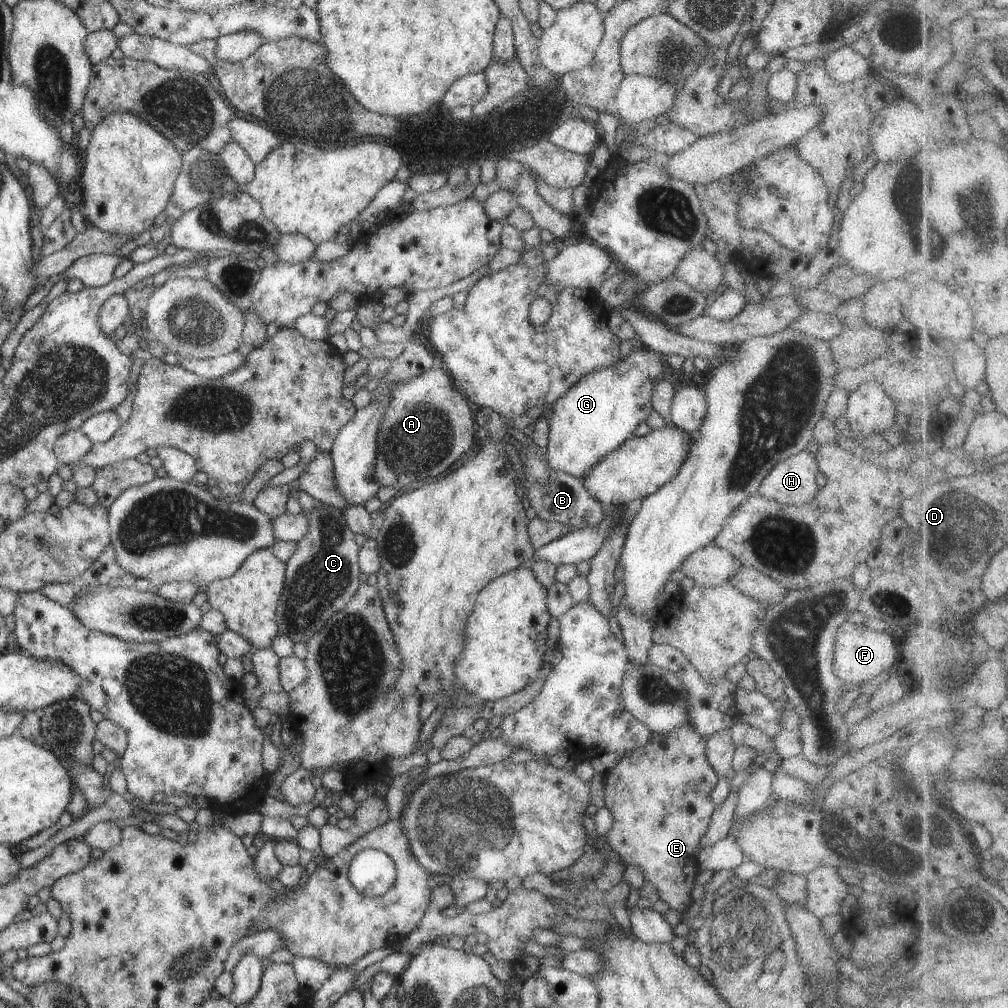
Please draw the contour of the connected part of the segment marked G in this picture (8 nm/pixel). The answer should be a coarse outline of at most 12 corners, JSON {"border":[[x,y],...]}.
{"border":[[636,350],[554,404],[547,466],[580,480],[651,414],[671,370]]}

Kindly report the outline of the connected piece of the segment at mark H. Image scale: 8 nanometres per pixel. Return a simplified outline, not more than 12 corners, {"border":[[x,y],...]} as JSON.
{"border":[[815,454],[776,464],[757,494],[780,505],[808,504],[819,492]]}

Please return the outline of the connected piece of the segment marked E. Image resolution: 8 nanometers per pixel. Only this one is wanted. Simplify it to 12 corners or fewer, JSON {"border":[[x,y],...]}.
{"border":[[653,734],[603,777],[604,835],[686,913],[719,777],[709,737]]}

